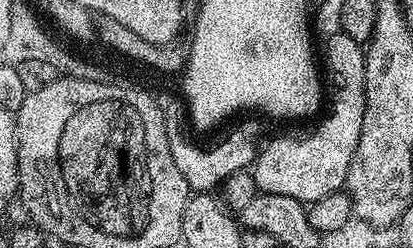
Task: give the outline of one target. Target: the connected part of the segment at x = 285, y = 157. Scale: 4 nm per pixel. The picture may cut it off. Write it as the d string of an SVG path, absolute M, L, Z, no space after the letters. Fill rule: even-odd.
M336 31L325 43L322 65L327 80L328 77L332 80L332 102L329 105L327 102L326 112L319 118L320 126L313 133L305 137L276 137L257 152L250 171L259 192L290 195L290 199L311 203L345 188L350 163L358 147L358 135L362 135L362 115L366 111L365 52L361 42L350 39L343 31Z

